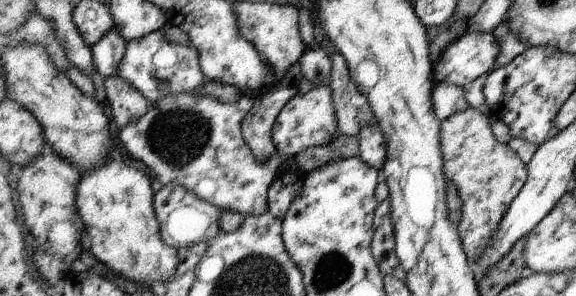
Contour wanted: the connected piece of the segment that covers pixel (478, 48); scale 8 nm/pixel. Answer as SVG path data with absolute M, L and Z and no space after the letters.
M467 32L450 43L442 51L436 66L436 79L457 86L467 87L480 76L488 74L496 63L501 50L501 41L494 32Z

